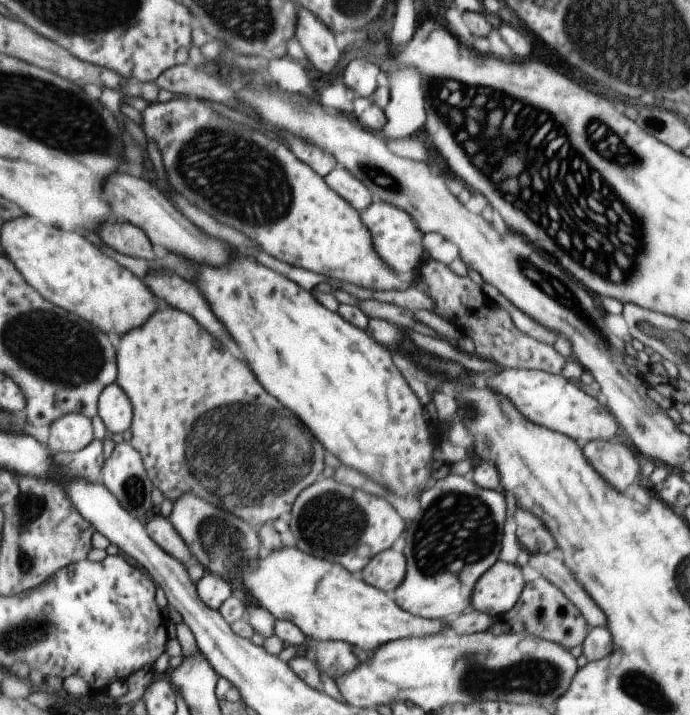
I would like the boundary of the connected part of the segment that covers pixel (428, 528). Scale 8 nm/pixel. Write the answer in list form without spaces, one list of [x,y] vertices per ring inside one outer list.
[[[450,474],[438,480],[430,490],[422,492],[420,496],[420,512],[416,514],[414,522],[409,523],[404,556],[407,557],[406,578],[392,593],[394,599],[405,610],[413,615],[430,620],[456,620],[462,610],[470,604],[470,594],[474,584],[491,567],[495,566],[502,546],[504,534],[504,516],[506,516],[506,502],[504,496],[494,490],[484,490],[476,482]]]

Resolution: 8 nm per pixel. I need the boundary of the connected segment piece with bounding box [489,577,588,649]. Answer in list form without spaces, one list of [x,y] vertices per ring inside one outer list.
[[[539,577],[528,582],[519,602],[510,612],[494,616],[494,622],[489,631],[496,635],[504,633],[532,634],[532,636],[538,636],[571,649],[584,642],[587,625],[588,622],[584,620],[580,610],[564,596],[558,586],[544,577]]]

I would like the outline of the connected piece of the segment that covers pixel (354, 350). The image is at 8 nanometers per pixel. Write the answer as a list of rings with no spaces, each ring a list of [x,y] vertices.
[[[238,254],[228,268],[200,266],[196,284],[204,290],[212,310],[224,320],[224,326],[228,326],[228,332],[246,354],[260,384],[264,384],[272,396],[284,400],[284,404],[288,404],[288,408],[292,408],[292,412],[296,412],[296,416],[324,440],[324,448],[328,448],[330,454],[336,454],[344,466],[364,472],[374,482],[380,482],[392,494],[418,496],[424,490],[432,474],[436,446],[418,396],[402,378],[384,346],[360,328],[348,324],[337,312],[318,304],[314,296],[298,284],[242,254]]]

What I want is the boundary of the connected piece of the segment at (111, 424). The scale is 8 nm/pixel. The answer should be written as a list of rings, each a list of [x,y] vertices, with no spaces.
[[[114,383],[99,400],[99,414],[108,433],[124,434],[135,423],[135,403],[120,383]]]

